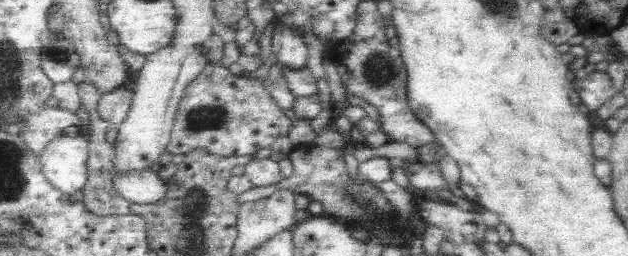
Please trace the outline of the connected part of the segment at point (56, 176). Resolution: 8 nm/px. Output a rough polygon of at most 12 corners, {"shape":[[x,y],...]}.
{"shape":[[59,135],[38,153],[62,192],[83,189],[89,141]]}

